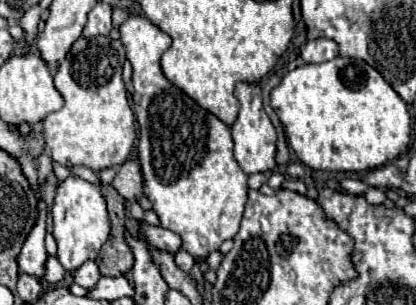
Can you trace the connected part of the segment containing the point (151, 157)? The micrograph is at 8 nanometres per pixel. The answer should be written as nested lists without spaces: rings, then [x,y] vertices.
[[[129,16],[121,24],[119,32],[127,58],[133,66],[133,112],[141,130],[139,162],[145,176],[145,196],[153,204],[161,226],[177,232],[183,238],[183,250],[187,250],[195,262],[201,262],[211,250],[219,248],[225,240],[237,234],[247,204],[247,174],[239,170],[239,164],[233,158],[231,128],[165,78],[159,64],[163,52],[171,46],[171,38],[165,32],[161,32],[145,16]]]

